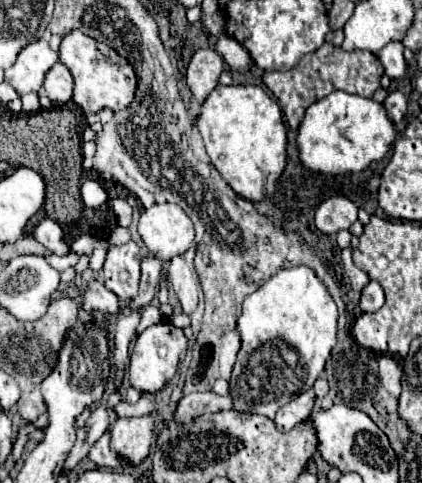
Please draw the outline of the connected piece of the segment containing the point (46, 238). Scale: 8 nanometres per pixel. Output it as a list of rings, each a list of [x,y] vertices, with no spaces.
[[[42,219],[38,223],[38,227],[34,229],[34,239],[56,255],[66,255],[70,251],[70,245],[66,243],[64,229],[52,219]]]

